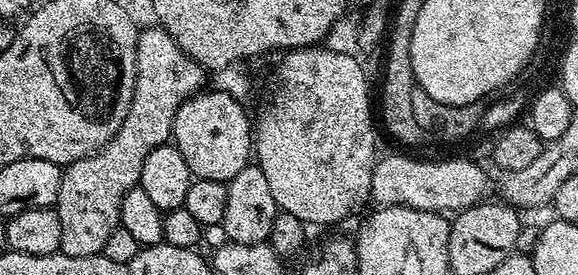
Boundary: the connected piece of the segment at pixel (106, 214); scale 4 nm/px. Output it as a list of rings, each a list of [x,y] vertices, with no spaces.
[[[151,26],[143,28],[138,37],[138,73],[126,121],[102,150],[63,168],[55,206],[58,221],[62,221],[61,255],[90,257],[103,252],[110,233],[120,226],[122,199],[138,186],[146,157],[171,140],[176,110],[205,86],[206,72],[200,63],[188,56],[163,27]]]

